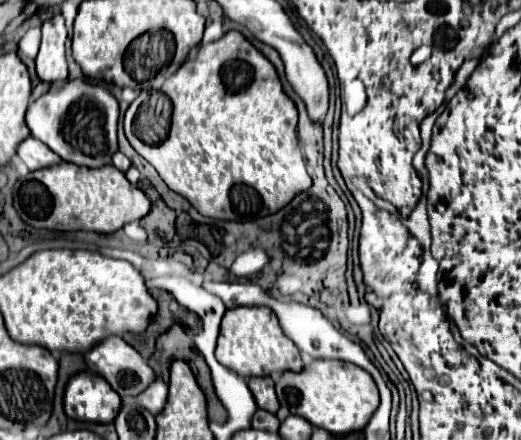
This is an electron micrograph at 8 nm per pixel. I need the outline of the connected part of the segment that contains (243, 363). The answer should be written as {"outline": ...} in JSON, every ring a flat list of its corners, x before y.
{"outline":[[268,307,228,309,222,319,222,325,220,325,216,359,246,379,254,377,254,375,256,377,270,375,274,371,300,371,302,369,302,359,300,359,298,347,294,345,294,341,290,341,284,335,284,331,278,323,278,317]]}

